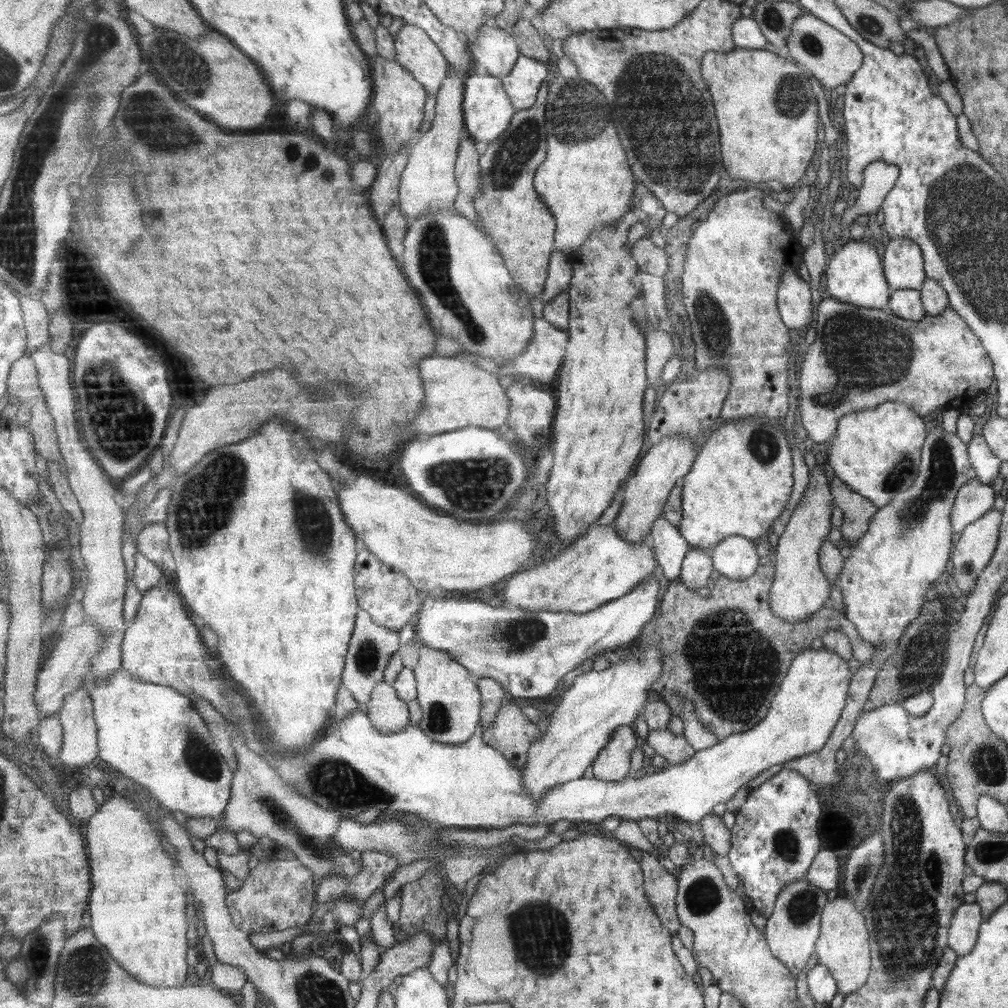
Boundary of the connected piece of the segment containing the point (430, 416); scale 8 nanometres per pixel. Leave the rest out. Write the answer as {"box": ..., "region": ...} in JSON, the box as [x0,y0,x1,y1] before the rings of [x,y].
{"box":[411,358,512,434],"region":[[[425,358],[421,360],[421,376],[425,380],[425,406],[414,418],[411,428],[417,434],[439,434],[454,432],[468,427],[482,427],[497,430],[503,424],[508,425],[512,400],[508,388],[499,384],[499,376],[485,372],[480,365],[459,358]]]}

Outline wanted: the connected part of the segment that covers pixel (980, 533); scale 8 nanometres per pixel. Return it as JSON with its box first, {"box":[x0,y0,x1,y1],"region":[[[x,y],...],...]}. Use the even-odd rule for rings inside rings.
{"box":[949,507,1001,596],"region":[[[993,507],[989,508],[989,510],[985,511],[978,519],[975,519],[963,527],[955,547],[950,551],[949,558],[952,562],[951,568],[953,568],[950,576],[955,580],[957,588],[966,596],[974,587],[975,579],[980,575],[980,572],[988,563],[988,560],[995,550],[1001,515],[1001,511],[997,511]]]}

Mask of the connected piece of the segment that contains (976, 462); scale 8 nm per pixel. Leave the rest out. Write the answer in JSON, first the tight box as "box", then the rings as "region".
{"box":[966,436,1000,485],"region":[[[973,436],[966,444],[966,451],[976,479],[981,484],[988,485],[997,476],[1000,460],[989,450],[981,436]]]}

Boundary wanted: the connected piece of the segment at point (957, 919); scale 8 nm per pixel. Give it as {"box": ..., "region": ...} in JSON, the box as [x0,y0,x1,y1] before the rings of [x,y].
{"box":[946,904,981,956],"region":[[[961,904],[953,912],[953,918],[951,918],[949,928],[947,929],[946,946],[956,956],[965,956],[967,952],[971,952],[981,922],[977,904]]]}

